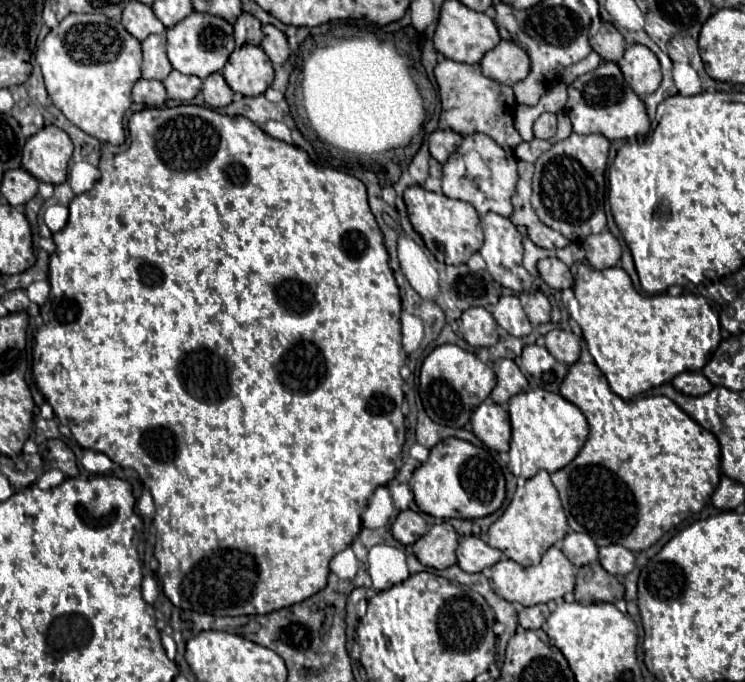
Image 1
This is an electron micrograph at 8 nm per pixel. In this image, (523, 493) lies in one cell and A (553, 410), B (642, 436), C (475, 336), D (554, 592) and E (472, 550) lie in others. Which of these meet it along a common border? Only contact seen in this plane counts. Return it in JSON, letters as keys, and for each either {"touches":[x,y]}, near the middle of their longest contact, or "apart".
{"A":{"touches":[538,472]},"B":{"touches":[560,501]},"C":"apart","D":{"touches":[532,564]},"E":{"touches":[495,548]}}

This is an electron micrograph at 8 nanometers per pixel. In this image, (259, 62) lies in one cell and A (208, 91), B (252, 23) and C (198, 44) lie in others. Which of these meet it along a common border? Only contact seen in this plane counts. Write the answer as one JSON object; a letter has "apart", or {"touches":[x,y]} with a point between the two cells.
{"A":{"touches":[227,82]},"B":{"touches":[247,44]},"C":{"touches":[228,58]}}

